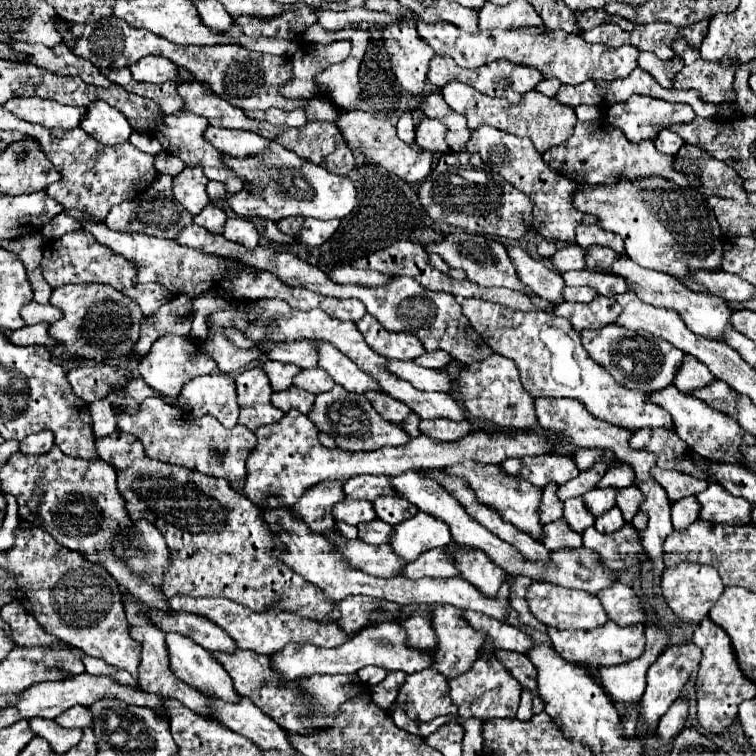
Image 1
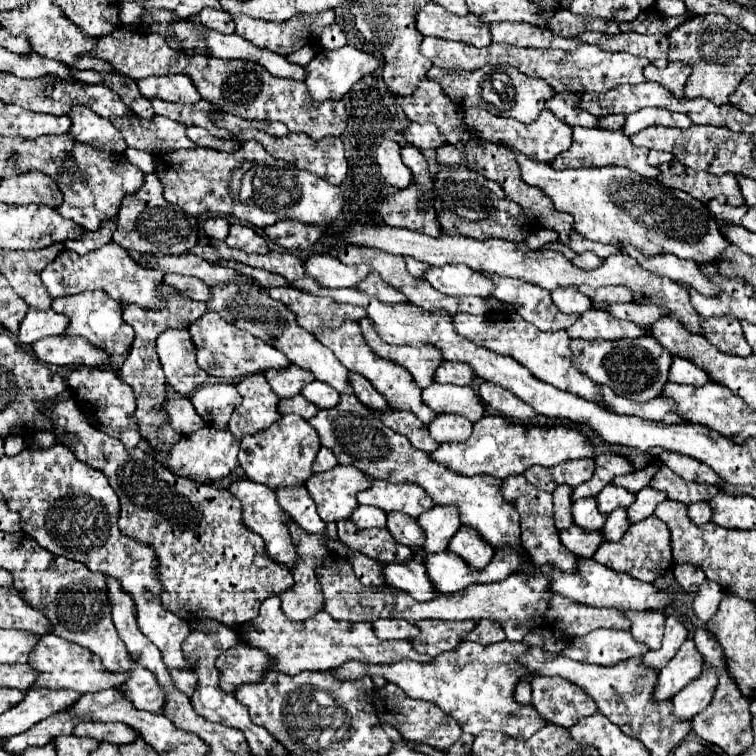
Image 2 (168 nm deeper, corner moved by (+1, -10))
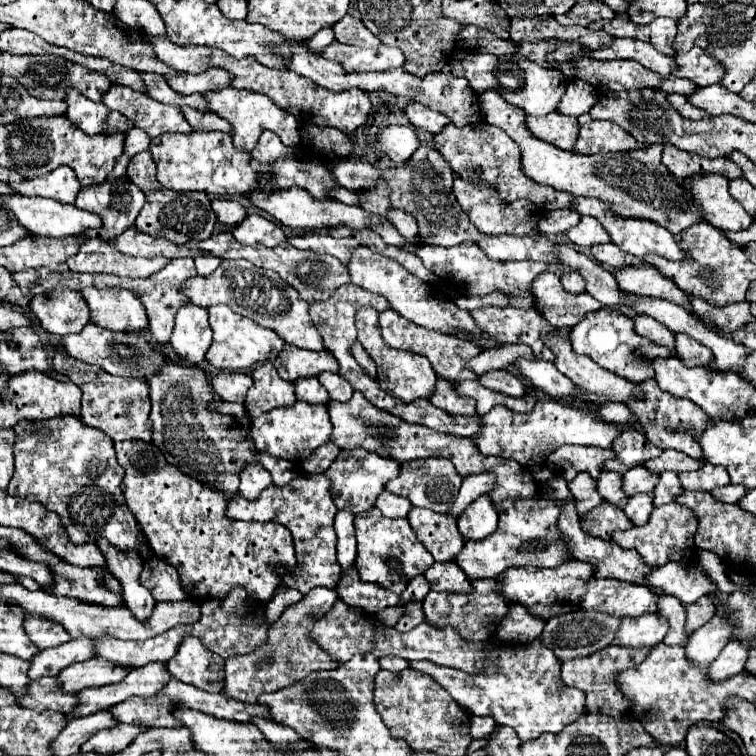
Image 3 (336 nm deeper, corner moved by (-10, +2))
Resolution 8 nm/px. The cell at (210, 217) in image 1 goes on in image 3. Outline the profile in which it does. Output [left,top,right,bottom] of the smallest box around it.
[213,200,247,226]

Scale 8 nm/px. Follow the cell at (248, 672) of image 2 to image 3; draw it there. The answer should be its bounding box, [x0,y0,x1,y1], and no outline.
[225,588,337,702]

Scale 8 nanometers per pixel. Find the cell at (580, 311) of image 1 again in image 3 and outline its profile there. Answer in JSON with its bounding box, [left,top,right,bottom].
[633,314,675,350]

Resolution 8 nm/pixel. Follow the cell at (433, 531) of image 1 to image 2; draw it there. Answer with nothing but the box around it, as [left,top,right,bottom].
[418,506,460,554]

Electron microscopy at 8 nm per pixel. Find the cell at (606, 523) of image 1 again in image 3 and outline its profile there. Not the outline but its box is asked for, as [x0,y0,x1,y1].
[623,492,653,526]

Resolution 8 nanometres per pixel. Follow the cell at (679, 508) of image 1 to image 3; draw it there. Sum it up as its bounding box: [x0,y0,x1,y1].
[711,484,747,504]

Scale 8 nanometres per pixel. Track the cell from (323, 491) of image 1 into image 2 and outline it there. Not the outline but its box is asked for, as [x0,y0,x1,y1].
[305,464,372,522]

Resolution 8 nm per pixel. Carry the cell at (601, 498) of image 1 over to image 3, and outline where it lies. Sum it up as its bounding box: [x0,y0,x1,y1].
[623,466,659,496]

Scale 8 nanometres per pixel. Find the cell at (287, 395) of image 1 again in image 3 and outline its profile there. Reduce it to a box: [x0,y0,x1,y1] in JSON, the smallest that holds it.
[295,376,329,404]

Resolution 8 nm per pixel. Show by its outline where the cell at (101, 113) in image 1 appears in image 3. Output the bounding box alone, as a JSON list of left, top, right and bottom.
[65,90,131,136]

